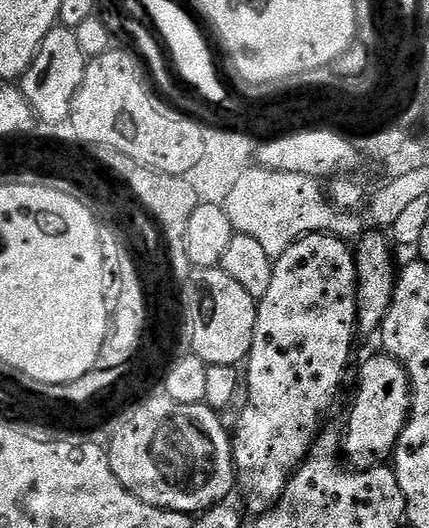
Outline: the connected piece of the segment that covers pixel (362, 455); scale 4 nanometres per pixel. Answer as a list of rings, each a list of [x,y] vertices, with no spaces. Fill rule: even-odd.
[[[377,352],[360,366],[356,399],[348,414],[348,427],[342,430],[342,454],[354,470],[369,470],[385,465],[395,455],[398,436],[412,411],[412,385],[404,365],[389,354]]]

